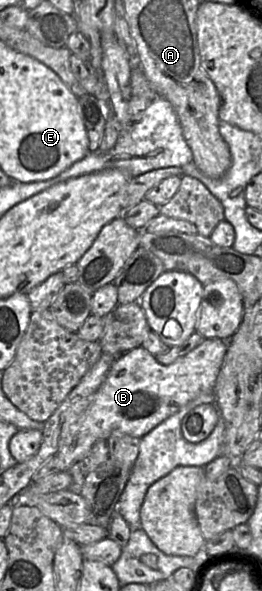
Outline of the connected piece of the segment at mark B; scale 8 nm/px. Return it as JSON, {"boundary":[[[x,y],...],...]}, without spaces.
{"boundary":[[[205,339],[174,363],[164,365],[143,347],[119,356],[85,414],[80,430],[71,431],[64,446],[54,456],[56,472],[70,467],[89,455],[100,440],[107,440],[113,431],[142,438],[190,401],[204,394],[214,394],[214,388],[227,350],[227,341]]]}

